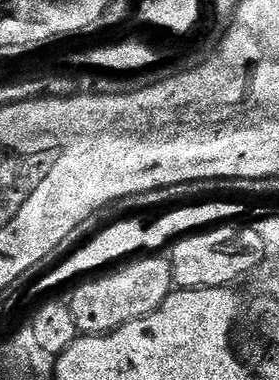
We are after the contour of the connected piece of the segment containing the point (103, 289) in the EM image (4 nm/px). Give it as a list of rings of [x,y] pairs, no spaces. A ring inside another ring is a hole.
[[[156,256],[130,262],[109,276],[81,284],[81,288],[71,291],[69,305],[80,335],[110,334],[112,330],[152,314],[171,295],[172,289],[171,263],[166,257]]]

